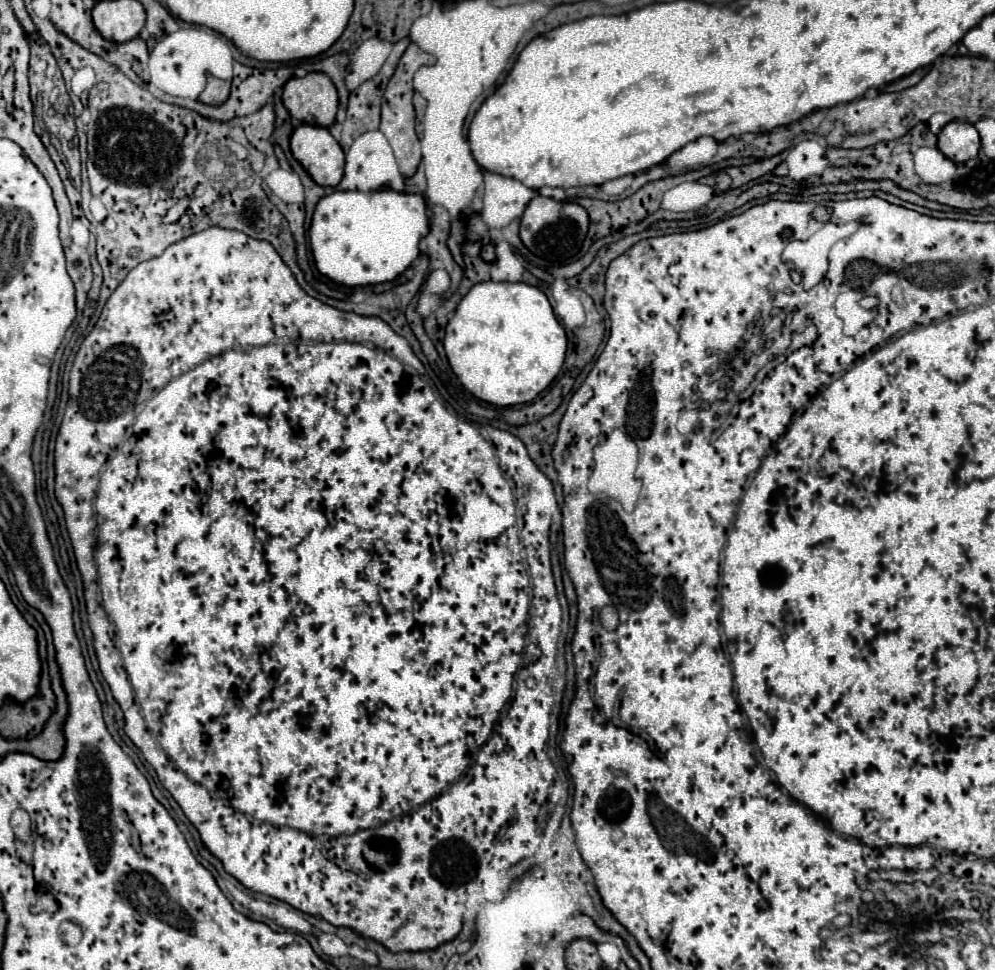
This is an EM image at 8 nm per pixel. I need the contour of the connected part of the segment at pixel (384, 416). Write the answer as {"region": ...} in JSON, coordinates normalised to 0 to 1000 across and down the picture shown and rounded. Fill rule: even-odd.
{"region":[[[210,234],[210,236],[204,236],[196,242],[190,242],[170,253],[164,263],[140,271],[136,277],[130,279],[126,290],[114,300],[108,314],[104,316],[99,331],[95,333],[93,341],[81,354],[81,360],[73,372],[73,380],[69,387],[69,415],[67,415],[67,422],[65,422],[61,440],[59,440],[57,457],[55,457],[55,486],[57,486],[55,510],[65,527],[67,547],[69,547],[69,554],[75,566],[77,585],[83,595],[89,646],[95,657],[95,673],[99,679],[99,688],[102,688],[106,702],[112,706],[114,719],[118,721],[118,725],[122,727],[126,735],[128,760],[140,770],[144,780],[152,787],[162,809],[182,830],[188,844],[200,855],[202,865],[208,871],[208,875],[218,886],[222,886],[228,900],[232,900],[252,919],[272,923],[280,929],[290,931],[292,935],[305,941],[323,943],[327,949],[339,956],[357,958],[359,962],[385,972],[395,982],[437,978],[443,972],[459,966],[459,962],[463,960],[463,947],[467,939],[469,912],[473,908],[479,908],[479,904],[495,904],[495,900],[512,896],[526,884],[536,884],[540,876],[544,877],[555,871],[569,837],[569,828],[572,823],[572,818],[568,816],[569,812],[564,820],[564,807],[560,805],[559,789],[555,780],[550,780],[550,773],[548,774],[557,769],[562,754],[564,725],[570,705],[568,664],[572,651],[572,626],[566,626],[571,624],[566,624],[561,619],[553,578],[552,546],[556,530],[562,525],[558,508],[556,508],[556,500],[540,484],[540,479],[532,473],[530,463],[522,451],[510,444],[493,441],[492,438],[484,439],[469,434],[459,426],[455,426],[446,416],[442,408],[431,399],[431,391],[429,391],[425,374],[419,370],[418,366],[415,366],[407,349],[403,349],[383,327],[371,329],[371,327],[347,323],[333,314],[323,312],[321,308],[309,304],[301,296],[296,284],[284,271],[284,267],[280,265],[280,261],[276,259],[272,251],[254,246],[242,238]],[[518,700],[520,700],[518,719],[512,725],[508,739],[506,737],[502,739],[504,731],[508,729],[508,725],[514,719],[514,710],[517,714]],[[499,741],[502,741],[499,745],[502,754],[493,758]],[[491,758],[493,758],[493,764],[487,770],[483,770]],[[469,791],[471,795],[461,805],[457,805]]]}

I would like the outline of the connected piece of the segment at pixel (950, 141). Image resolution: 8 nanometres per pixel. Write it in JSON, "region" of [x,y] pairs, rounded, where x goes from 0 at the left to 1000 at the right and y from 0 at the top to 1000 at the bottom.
{"region":[[[964,125],[952,127],[944,137],[944,154],[960,168],[970,168],[984,158],[984,137],[978,129],[966,129]]]}

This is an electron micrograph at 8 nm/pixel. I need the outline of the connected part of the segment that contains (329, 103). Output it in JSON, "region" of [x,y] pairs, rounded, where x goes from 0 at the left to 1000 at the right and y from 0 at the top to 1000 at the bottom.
{"region":[[[327,75],[294,79],[284,90],[284,108],[298,127],[333,131],[341,112],[341,98]]]}

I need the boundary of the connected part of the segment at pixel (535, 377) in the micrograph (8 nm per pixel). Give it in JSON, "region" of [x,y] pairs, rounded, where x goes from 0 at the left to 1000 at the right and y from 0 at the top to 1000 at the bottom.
{"region":[[[524,290],[475,294],[447,339],[447,364],[455,385],[479,411],[502,420],[534,415],[550,401],[566,377],[570,353],[550,304]]]}

